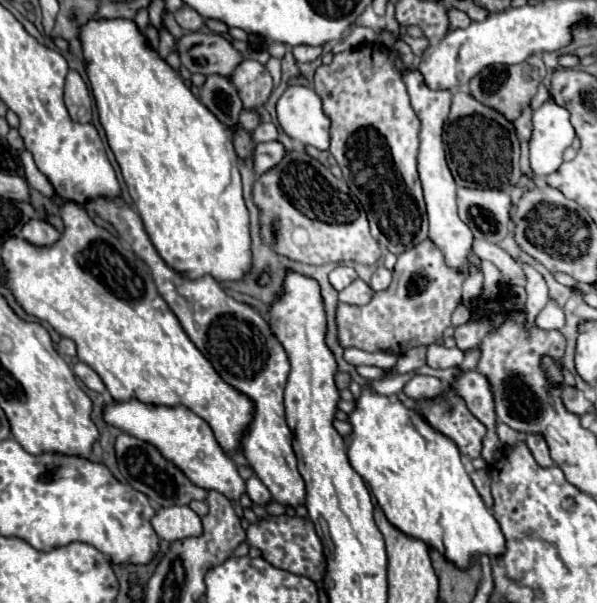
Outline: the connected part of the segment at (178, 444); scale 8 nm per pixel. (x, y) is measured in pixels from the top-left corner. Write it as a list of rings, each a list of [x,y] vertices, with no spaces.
[[[130,399],[124,403],[114,401],[114,403],[104,405],[102,419],[108,425],[112,425],[128,435],[134,435],[136,439],[154,443],[154,447],[158,447],[158,451],[162,451],[162,457],[170,459],[196,487],[214,489],[214,491],[226,495],[228,499],[236,499],[236,501],[246,491],[244,479],[238,475],[234,461],[218,445],[210,425],[204,419],[200,419],[196,413],[192,413],[188,407],[146,405],[146,403],[140,403],[138,399]]]

